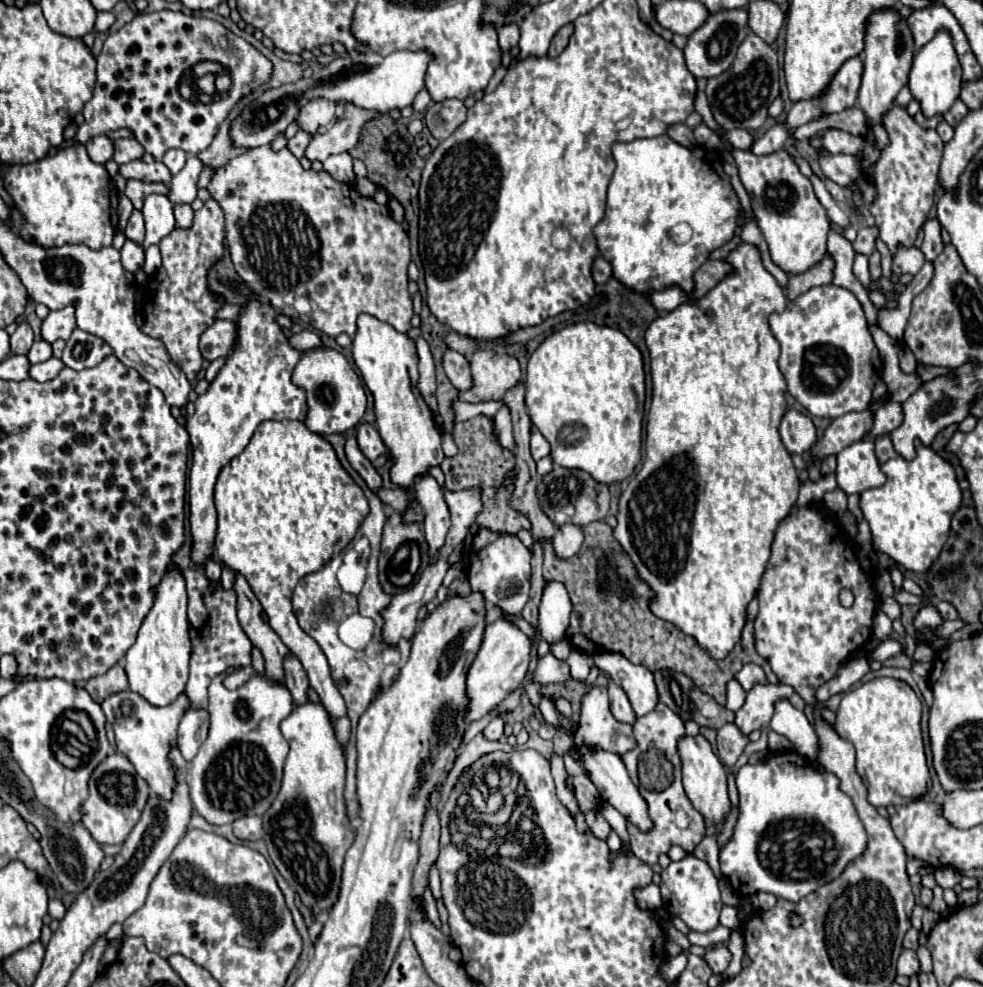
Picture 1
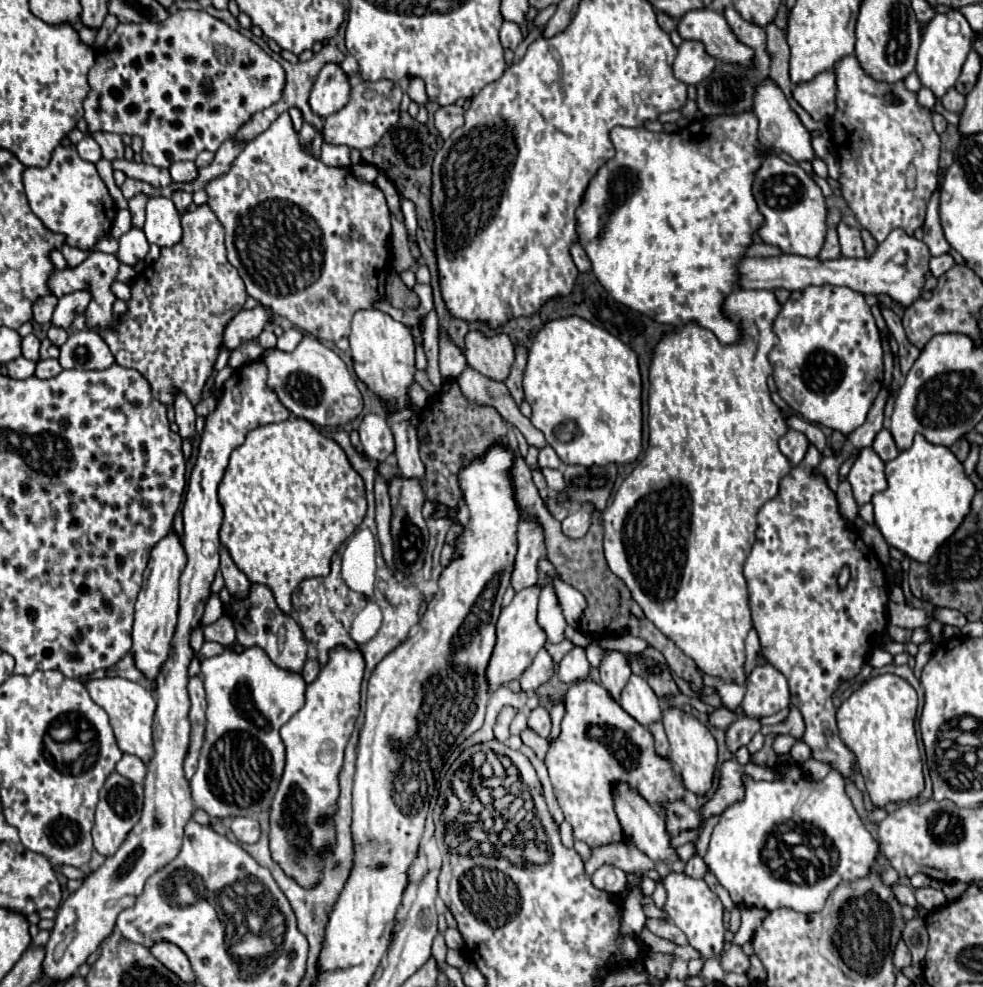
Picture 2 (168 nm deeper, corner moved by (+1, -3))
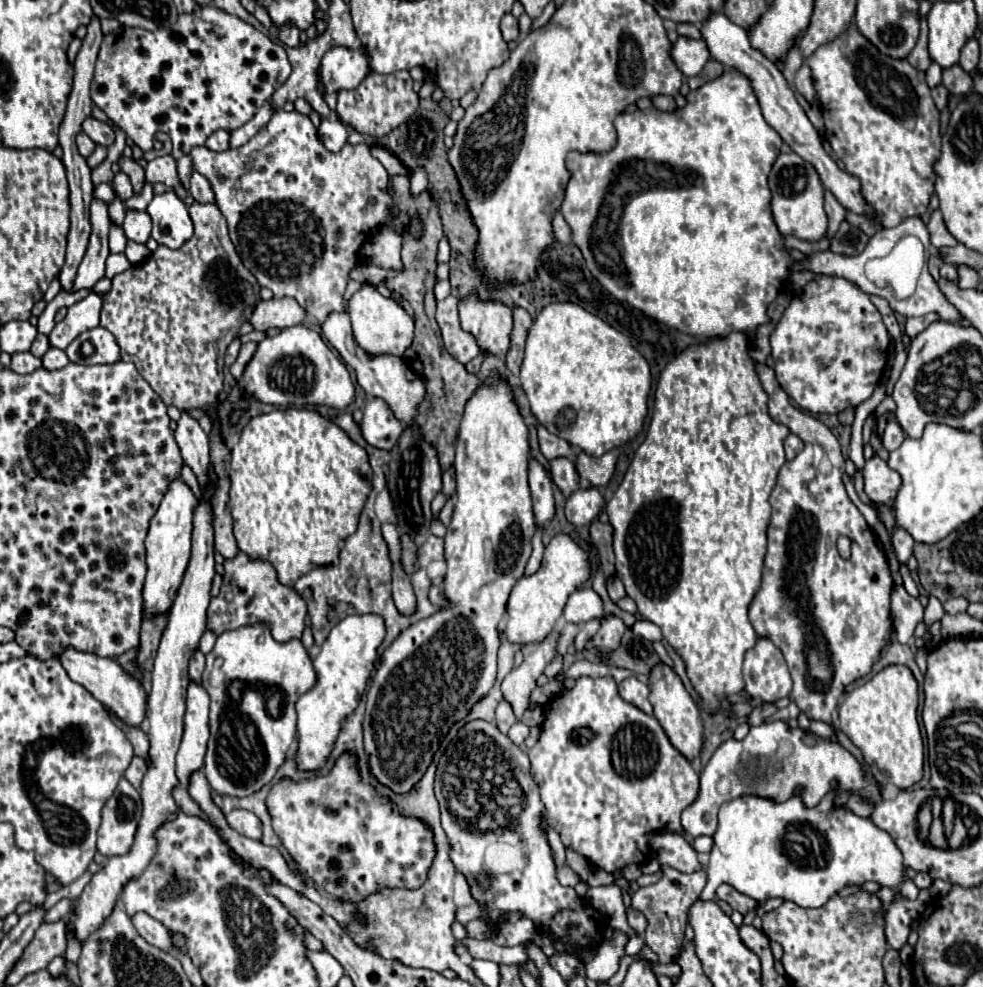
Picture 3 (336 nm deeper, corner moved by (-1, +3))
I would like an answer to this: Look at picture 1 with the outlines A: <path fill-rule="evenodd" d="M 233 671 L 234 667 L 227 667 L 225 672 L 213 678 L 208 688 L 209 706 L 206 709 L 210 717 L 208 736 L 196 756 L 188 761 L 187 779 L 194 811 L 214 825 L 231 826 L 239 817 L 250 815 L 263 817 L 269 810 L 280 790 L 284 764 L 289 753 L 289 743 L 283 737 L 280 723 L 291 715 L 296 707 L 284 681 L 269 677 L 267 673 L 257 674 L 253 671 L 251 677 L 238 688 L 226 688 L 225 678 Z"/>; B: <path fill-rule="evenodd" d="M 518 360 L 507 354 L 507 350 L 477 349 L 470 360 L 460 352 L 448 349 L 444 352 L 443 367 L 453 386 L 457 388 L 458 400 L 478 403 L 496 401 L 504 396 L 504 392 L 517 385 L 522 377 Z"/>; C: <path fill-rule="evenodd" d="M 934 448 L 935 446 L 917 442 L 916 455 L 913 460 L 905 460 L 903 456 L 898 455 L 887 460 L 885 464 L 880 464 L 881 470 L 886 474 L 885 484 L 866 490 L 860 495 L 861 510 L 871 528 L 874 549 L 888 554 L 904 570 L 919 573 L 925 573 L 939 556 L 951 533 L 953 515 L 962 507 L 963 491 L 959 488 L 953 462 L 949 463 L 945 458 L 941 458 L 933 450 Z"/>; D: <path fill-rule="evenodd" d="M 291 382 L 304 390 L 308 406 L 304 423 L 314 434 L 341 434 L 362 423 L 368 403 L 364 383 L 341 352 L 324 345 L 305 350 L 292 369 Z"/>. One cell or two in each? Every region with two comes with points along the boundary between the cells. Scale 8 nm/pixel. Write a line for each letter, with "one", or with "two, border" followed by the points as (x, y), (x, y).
A: one
B: two, border (469, 360), (473, 383), (469, 389), (458, 391)
C: one
D: one

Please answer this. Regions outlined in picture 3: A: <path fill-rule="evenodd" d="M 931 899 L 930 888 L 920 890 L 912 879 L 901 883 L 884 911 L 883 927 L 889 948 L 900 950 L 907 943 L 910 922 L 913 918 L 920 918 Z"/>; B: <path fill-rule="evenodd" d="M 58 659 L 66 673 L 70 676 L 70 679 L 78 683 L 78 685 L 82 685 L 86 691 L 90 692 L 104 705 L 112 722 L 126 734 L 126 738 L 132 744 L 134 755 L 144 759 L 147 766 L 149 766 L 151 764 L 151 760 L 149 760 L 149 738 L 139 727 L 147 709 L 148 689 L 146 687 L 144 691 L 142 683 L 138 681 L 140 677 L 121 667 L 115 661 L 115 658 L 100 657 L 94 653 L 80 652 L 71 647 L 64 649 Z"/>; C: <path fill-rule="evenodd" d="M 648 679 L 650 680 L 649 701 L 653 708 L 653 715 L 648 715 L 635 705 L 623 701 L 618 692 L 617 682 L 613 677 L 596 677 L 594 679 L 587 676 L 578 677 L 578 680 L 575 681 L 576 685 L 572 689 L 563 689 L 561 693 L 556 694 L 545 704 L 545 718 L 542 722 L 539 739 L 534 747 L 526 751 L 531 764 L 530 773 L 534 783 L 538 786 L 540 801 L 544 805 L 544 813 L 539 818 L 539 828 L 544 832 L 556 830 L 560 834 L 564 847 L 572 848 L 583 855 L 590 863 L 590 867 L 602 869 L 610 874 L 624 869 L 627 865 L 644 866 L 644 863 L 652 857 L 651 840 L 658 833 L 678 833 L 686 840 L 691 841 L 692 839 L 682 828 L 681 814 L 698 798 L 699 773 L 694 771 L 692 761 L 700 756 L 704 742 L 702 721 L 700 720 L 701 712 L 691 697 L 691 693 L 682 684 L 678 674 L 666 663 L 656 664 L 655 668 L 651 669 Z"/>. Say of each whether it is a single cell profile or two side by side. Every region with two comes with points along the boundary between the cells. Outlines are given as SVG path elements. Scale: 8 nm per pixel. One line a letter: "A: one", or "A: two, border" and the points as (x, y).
A: two, border (898, 888), (911, 900), (916, 898), (920, 890)
B: two, border (106, 708), (111, 709), (127, 724), (138, 727)
C: two, border (653, 714), (669, 741), (691, 762)

